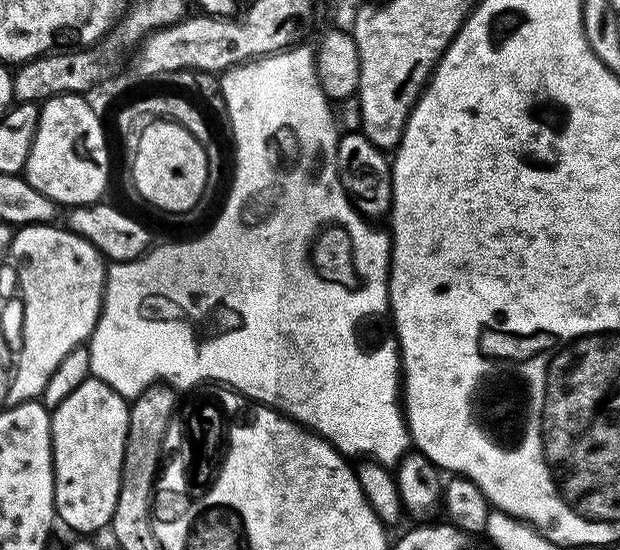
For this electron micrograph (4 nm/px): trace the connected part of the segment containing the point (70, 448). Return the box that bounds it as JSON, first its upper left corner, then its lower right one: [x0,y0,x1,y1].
[51,378,129,534]

